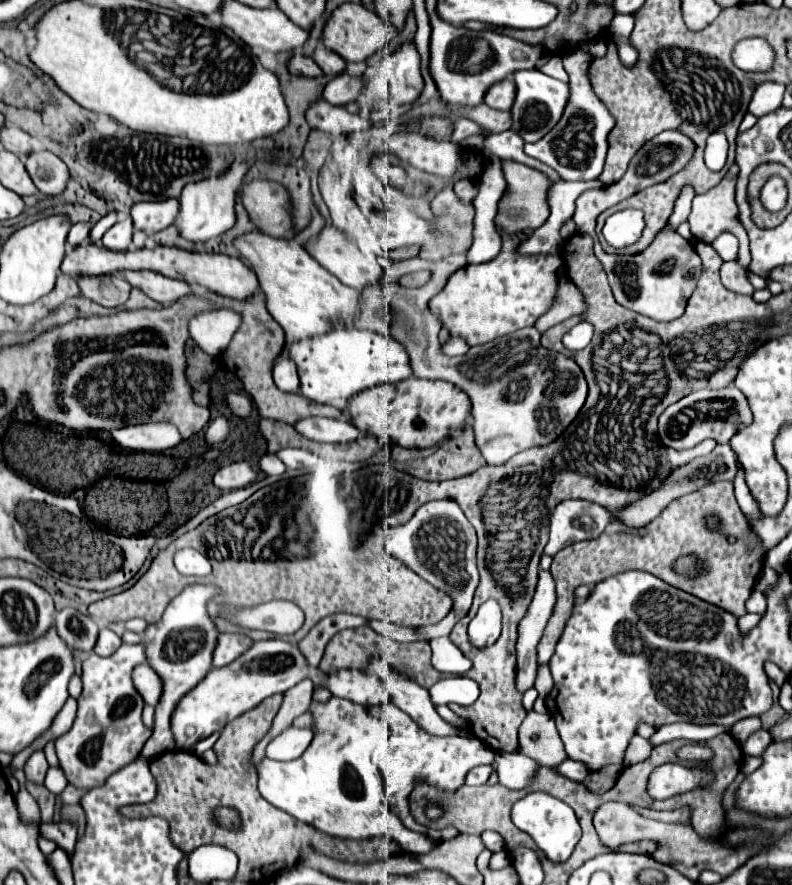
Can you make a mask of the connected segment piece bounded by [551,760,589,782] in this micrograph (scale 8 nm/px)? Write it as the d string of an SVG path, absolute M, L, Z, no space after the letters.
M565 760L565 764L559 764L559 766L551 766L551 770L559 772L561 776L567 776L569 780L575 780L575 782L583 782L585 776L589 774L587 768L575 760Z

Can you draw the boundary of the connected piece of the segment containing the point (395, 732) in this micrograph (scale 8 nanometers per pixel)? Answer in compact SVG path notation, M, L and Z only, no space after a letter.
M381 706L381 720L385 720L391 728L389 736L389 750L381 756L379 768L383 774L383 786L385 786L385 804L399 816L399 820L409 828L417 832L425 832L433 840L451 840L459 832L453 826L447 826L443 830L429 830L417 824L409 812L409 794L411 788L415 788L417 782L427 782L435 788L461 788L465 784L465 776L471 768L479 764L493 764L495 752L493 748L487 748L479 738L457 738L457 736L431 736L429 732L423 732L419 724L411 720L401 710L391 710L389 706Z

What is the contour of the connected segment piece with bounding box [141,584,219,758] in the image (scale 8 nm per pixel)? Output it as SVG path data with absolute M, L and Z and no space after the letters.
M201 584L187 586L177 598L169 602L161 620L155 624L149 624L145 630L143 644L147 650L147 662L159 674L163 682L163 694L155 706L153 736L145 742L141 752L145 758L157 758L163 752L175 750L175 740L173 740L173 734L169 732L171 730L169 720L171 720L173 708L191 688L195 688L195 684L199 684L199 680L203 680L203 676L211 668L211 656L213 656L219 632L213 620L209 618L205 604L215 594L219 594L215 586L201 586Z

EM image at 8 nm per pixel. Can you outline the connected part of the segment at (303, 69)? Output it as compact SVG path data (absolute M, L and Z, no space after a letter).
M293 54L287 60L287 68L291 74L303 74L303 76L321 76L321 68L305 54Z

